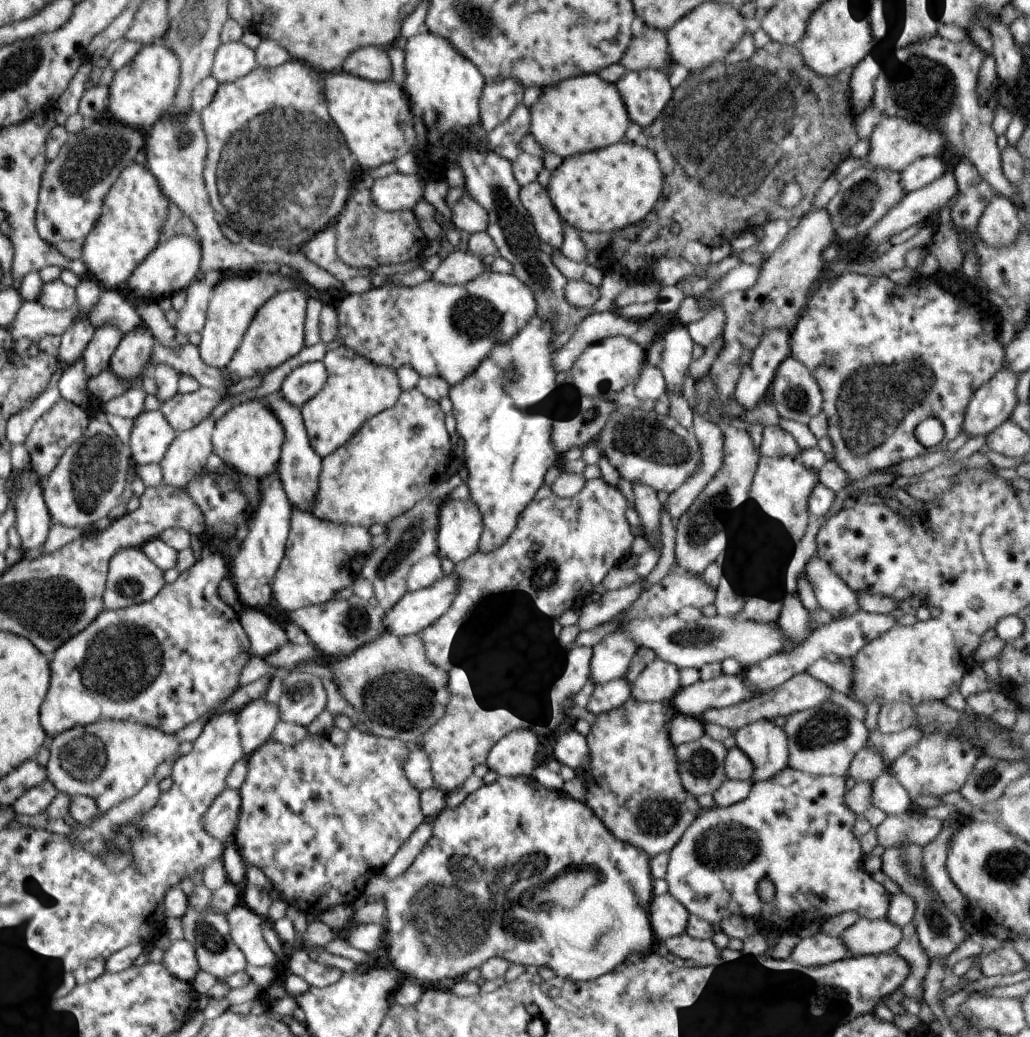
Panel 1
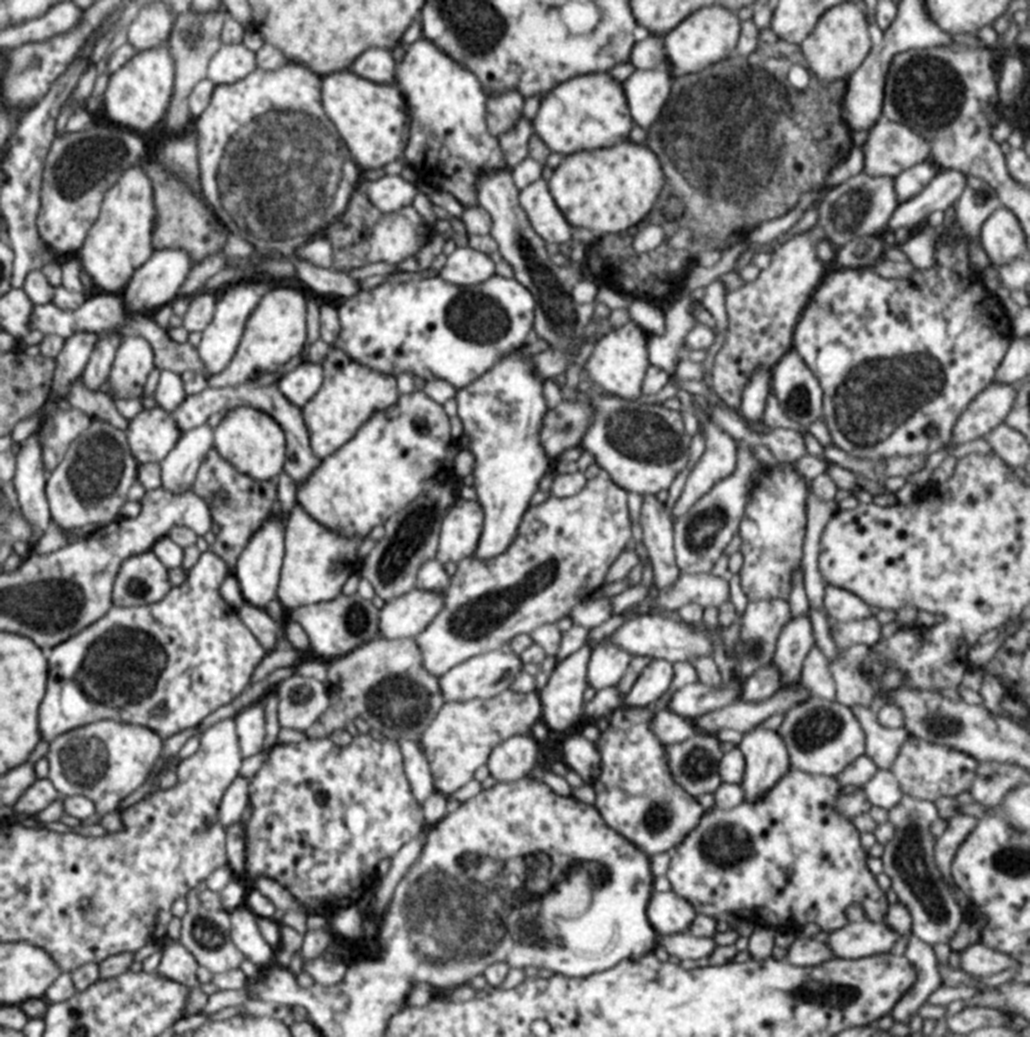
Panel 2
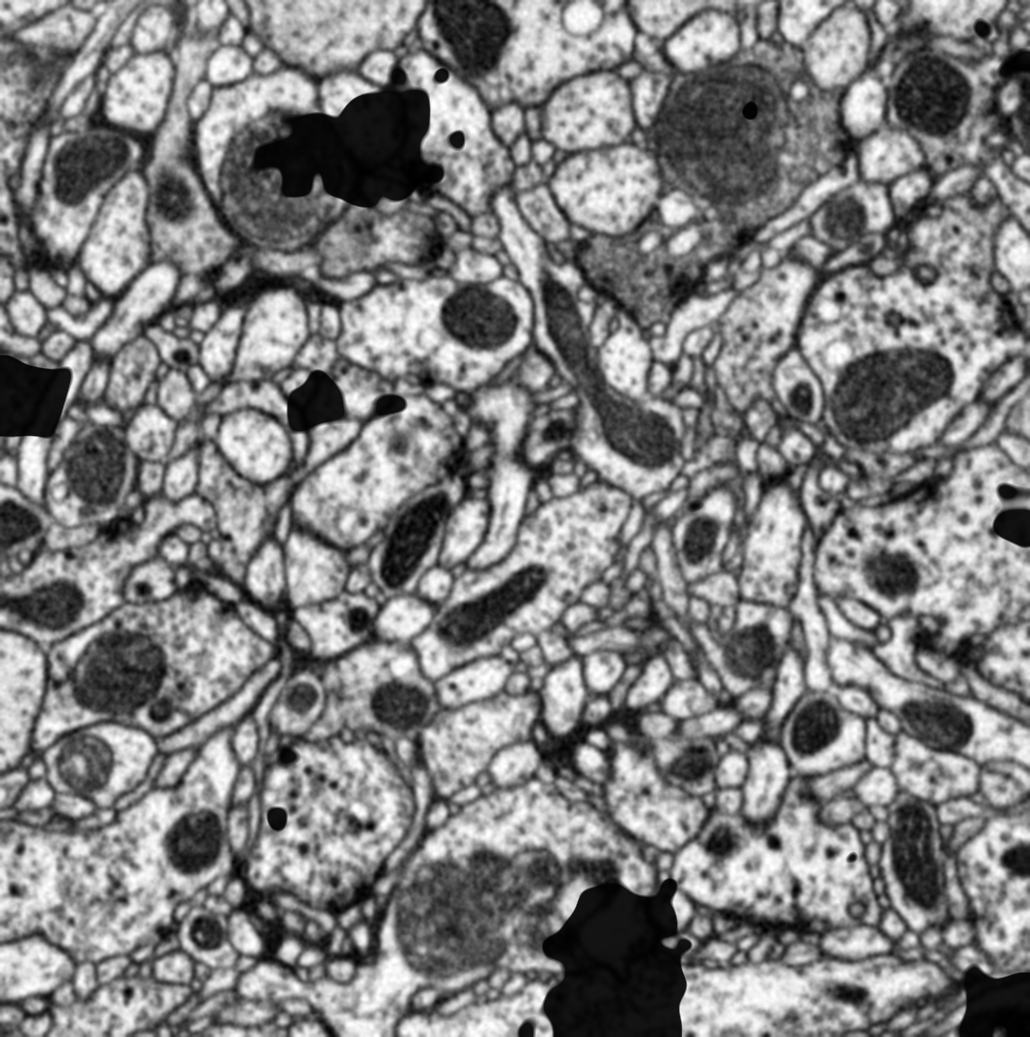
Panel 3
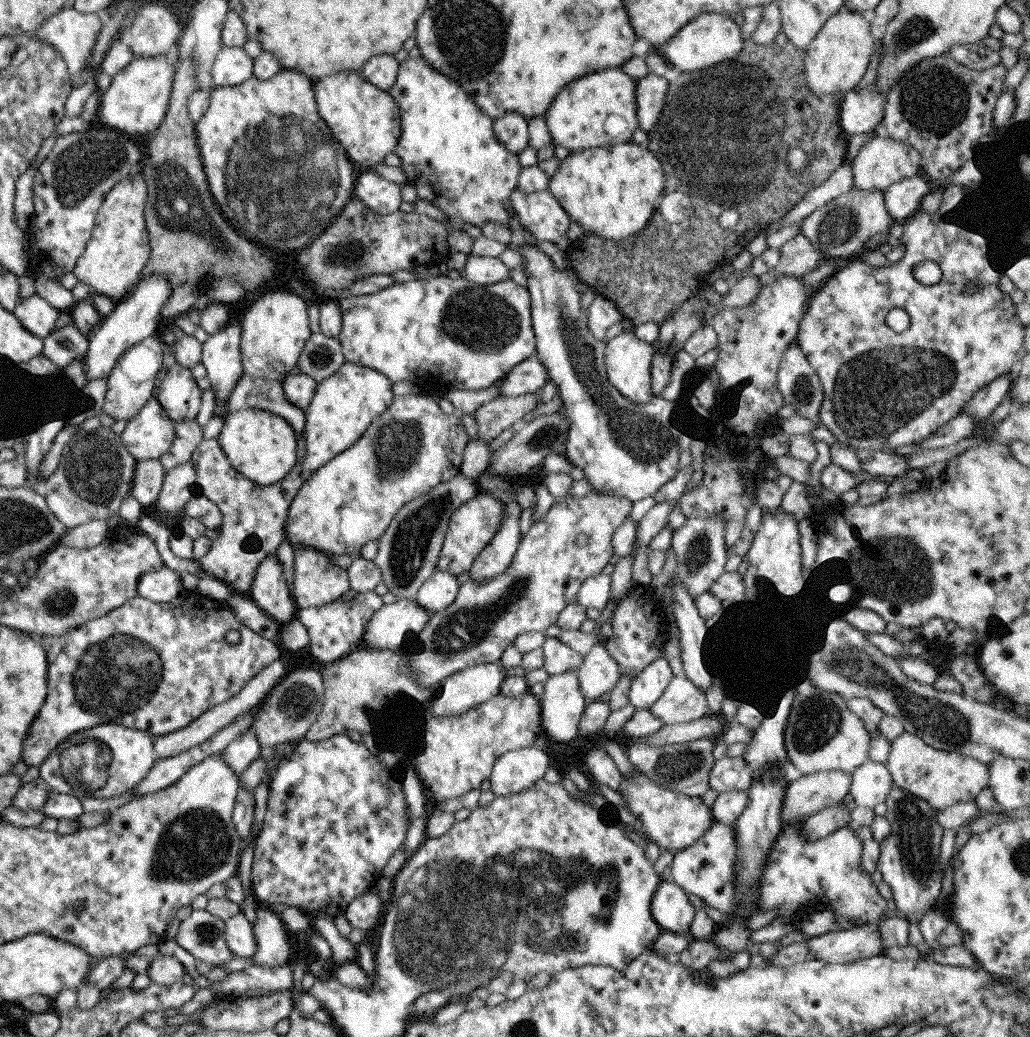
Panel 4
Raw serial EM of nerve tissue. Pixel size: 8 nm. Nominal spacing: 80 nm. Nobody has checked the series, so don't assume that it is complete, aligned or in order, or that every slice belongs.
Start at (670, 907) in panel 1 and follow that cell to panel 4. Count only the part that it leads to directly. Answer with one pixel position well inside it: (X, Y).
(672, 907)

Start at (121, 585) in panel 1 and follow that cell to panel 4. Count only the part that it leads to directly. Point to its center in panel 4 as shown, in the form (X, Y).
(162, 586)

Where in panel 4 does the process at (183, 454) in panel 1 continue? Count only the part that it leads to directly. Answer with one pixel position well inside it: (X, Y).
(179, 486)

